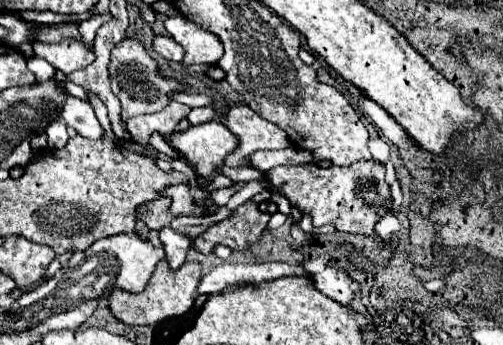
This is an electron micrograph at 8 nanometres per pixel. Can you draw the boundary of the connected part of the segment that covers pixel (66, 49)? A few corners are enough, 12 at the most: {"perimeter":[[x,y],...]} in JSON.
{"perimeter":[[75,40],[33,42],[45,58],[65,76],[83,70],[95,54]]}

